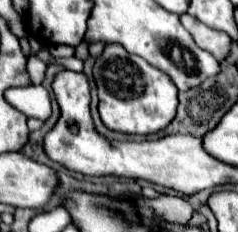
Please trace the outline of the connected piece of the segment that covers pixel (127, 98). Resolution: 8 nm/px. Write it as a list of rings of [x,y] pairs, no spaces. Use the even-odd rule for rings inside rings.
[[[121,45],[105,47],[105,51],[95,63],[93,75],[97,81],[97,89],[99,89],[99,115],[107,129],[117,131],[117,133],[127,133],[127,135],[149,135],[149,133],[157,133],[165,129],[173,121],[173,115],[177,109],[177,87],[173,85],[169,75],[151,67],[145,59],[125,53]]]

